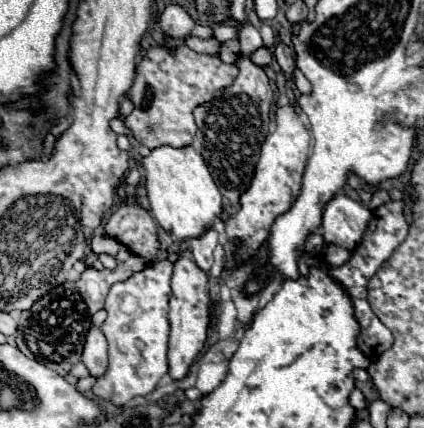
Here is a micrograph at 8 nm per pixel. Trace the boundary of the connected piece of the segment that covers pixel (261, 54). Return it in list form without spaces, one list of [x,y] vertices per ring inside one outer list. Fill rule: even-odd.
[[[261,46],[261,48],[257,48],[257,50],[251,54],[251,58],[257,58],[257,64],[259,64],[261,68],[265,68],[265,66],[271,66],[271,60],[273,60],[273,56],[271,56],[271,50],[269,50],[267,46]]]

